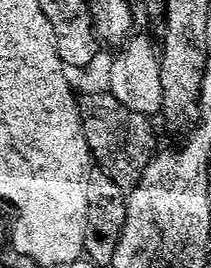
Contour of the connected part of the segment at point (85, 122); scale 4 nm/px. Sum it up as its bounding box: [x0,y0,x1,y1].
[79,92,158,192]

